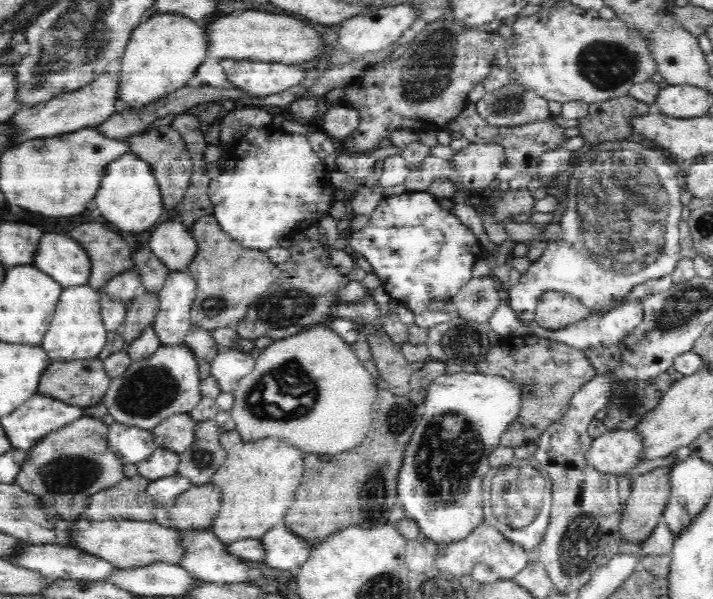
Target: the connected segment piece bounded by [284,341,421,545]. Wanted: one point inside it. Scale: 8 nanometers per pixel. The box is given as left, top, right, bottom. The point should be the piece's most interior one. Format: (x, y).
(356, 488)

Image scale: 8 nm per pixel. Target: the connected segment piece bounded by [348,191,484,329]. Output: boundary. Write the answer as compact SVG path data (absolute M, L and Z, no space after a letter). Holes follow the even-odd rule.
M406 191L400 195L383 198L370 215L369 223L348 238L348 251L366 258L373 268L372 272L380 278L382 288L385 288L391 298L412 311L414 324L427 329L459 316L458 308L450 300L473 277L472 266L484 254L484 248L472 230L460 224L456 215L452 216L450 212L442 210L427 191ZM434 298L449 299L448 304L438 310L432 310L429 306L434 302Z

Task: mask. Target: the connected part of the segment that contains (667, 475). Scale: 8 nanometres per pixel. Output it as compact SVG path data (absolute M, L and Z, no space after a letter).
M673 462L663 467L655 468L645 474L632 478L631 495L623 506L621 518L621 534L626 541L642 542L648 539L648 536L654 532L658 526L662 512L665 512L669 506L670 494L672 488L672 470Z

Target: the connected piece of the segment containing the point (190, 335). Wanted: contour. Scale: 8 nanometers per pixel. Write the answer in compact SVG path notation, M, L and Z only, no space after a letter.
M192 326L186 334L183 344L197 356L201 380L211 376L211 362L216 358L216 354L222 350L221 346L214 340L213 333L208 329Z

